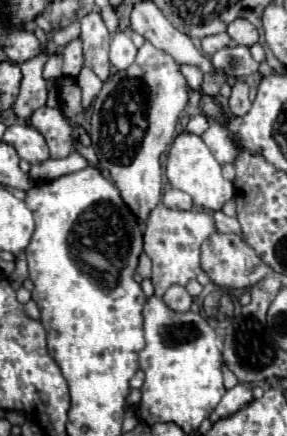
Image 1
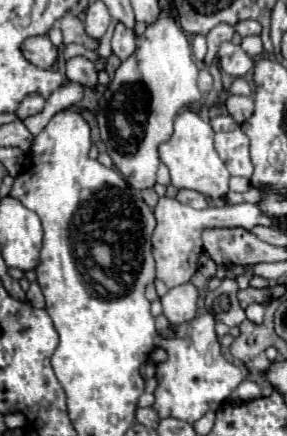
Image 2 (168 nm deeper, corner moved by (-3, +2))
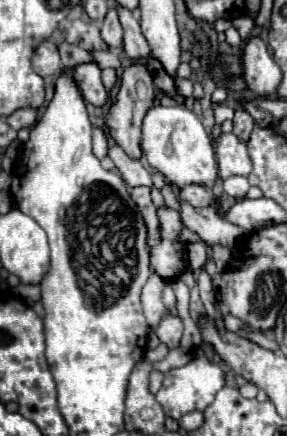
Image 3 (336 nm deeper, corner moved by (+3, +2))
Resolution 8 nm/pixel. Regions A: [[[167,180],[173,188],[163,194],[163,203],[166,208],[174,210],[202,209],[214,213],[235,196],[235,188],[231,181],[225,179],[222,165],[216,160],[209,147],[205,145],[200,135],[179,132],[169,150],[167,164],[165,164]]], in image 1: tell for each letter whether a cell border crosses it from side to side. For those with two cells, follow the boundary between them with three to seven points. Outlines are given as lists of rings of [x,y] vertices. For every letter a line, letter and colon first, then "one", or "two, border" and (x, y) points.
A: two, border (173, 188), (177, 187), (184, 191), (192, 199), (195, 207)

